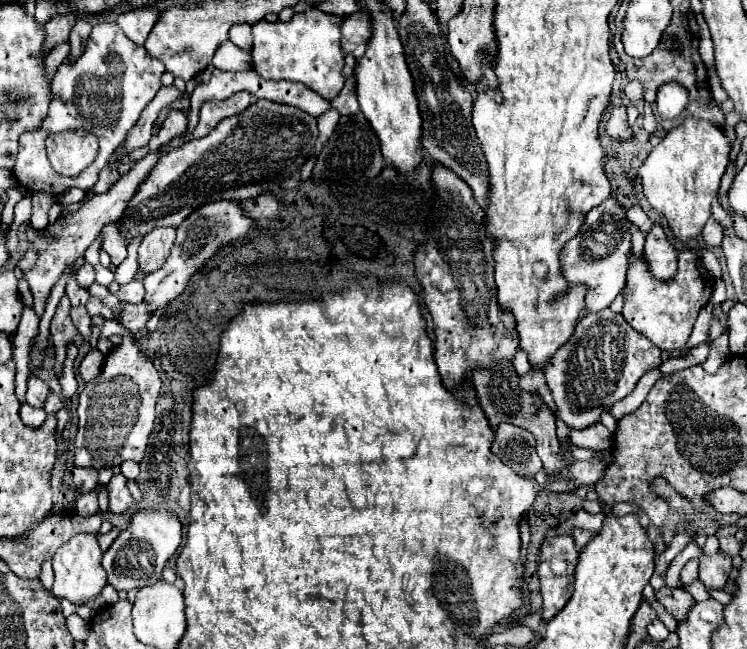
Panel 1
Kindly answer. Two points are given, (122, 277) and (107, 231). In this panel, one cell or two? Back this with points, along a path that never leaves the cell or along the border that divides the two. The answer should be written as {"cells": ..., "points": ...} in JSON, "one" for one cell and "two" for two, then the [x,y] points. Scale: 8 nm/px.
{"cells":"two","points":[[117,266],[120,265],[126,259],[128,242]]}

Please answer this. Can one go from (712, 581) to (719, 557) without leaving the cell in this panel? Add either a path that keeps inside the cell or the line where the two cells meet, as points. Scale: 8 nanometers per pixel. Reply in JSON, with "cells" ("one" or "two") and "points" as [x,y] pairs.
{"cells":"one","points":[[713,570]]}

